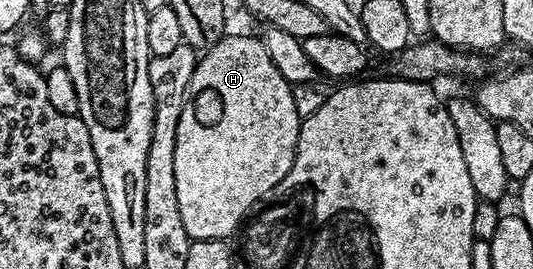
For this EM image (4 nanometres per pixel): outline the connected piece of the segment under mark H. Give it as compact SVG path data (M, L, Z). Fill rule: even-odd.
M226 35L197 60L196 70L190 79L188 98L182 107L182 119L178 119L178 143L174 143L174 187L178 187L178 212L182 215L182 227L186 227L188 236L193 241L222 241L232 236L241 228L248 214L253 212L265 200L264 197L275 185L286 181L290 167L296 158L296 144L300 138L300 122L302 112L296 106L293 86L282 79L282 71L274 67L274 59L270 59L270 51L266 51L263 40L256 37L232 37Z

